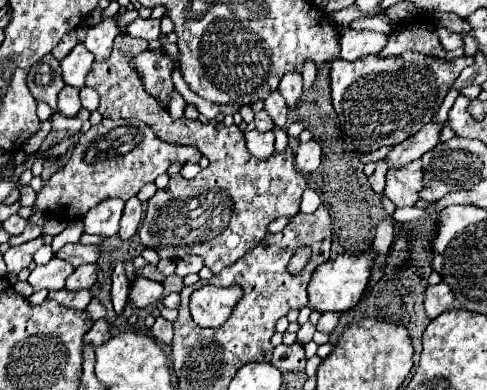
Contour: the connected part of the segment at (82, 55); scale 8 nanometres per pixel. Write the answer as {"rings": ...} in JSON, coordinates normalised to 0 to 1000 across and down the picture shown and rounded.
{"rings":[[[156,113],[152,128],[123,159],[131,210],[144,221],[156,221],[156,226],[168,226],[189,159],[193,159],[193,138],[185,138],[172,123],[172,113]]]}

